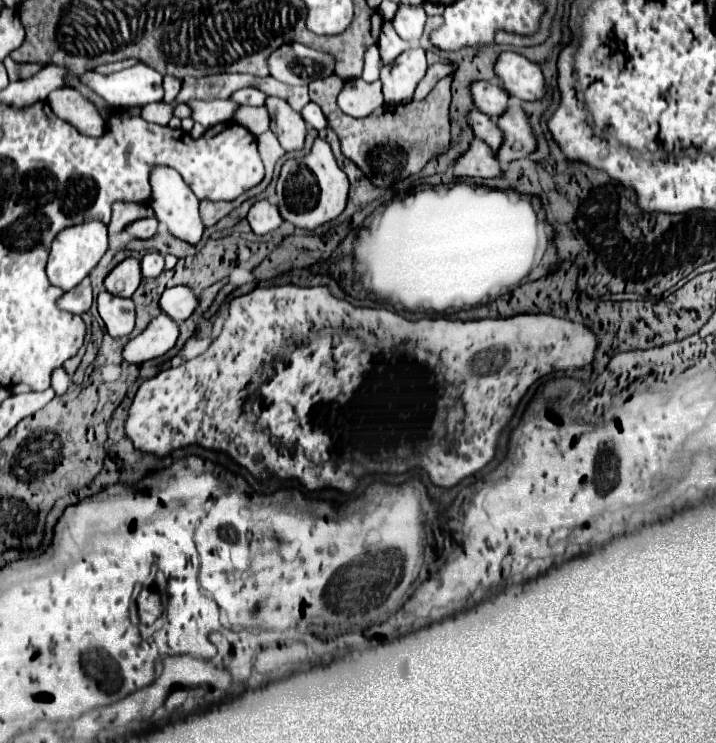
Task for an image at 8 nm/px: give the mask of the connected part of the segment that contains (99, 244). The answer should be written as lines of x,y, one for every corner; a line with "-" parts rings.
86,222
86,224
64,228
52,242
52,250
46,266
48,280
54,286
62,288
64,292
72,290
90,274
90,270
100,262
106,250
108,250
108,232
102,222

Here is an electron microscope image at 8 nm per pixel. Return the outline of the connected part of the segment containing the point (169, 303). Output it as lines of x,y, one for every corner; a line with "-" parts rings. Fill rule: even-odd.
174,286
168,288
160,298
160,308
168,316
172,316
176,322
182,322
190,318
200,304
200,294
194,290
188,290
188,286

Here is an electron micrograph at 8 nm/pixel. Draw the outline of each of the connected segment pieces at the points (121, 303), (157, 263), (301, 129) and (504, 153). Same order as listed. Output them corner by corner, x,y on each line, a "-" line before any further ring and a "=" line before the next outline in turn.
104,290
104,292
100,292
96,304
98,304
100,318
104,320
106,330
112,338
128,336
134,330
136,310
134,310
134,302
130,298
118,298
=
150,252
142,258
142,276
156,278
164,270
164,256
160,252
=
270,96
266,100
270,112
270,128
286,152
302,152
306,140
306,122
294,112
288,102
=
512,104
498,118
498,126
504,132
504,144
496,152
496,156
502,164
526,158
528,154
536,152
538,138
536,138
534,128
520,104

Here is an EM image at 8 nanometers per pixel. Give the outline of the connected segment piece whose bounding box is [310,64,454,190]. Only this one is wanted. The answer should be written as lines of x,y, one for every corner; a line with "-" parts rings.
452,64
430,66
424,80
418,84
414,92
414,100
418,102
408,102
408,104
398,104
398,106
386,104
378,108
374,114
370,114
368,118
352,118
338,108
336,96
340,94
344,80
336,76
310,82
310,100
322,108
328,120
328,126
338,134
340,144
342,144
342,154
348,160
352,160
376,188
388,190
392,184
412,174
418,174
432,158
448,150
450,146
450,102
452,102
452,92
450,92
452,78
448,74
452,70
454,70

